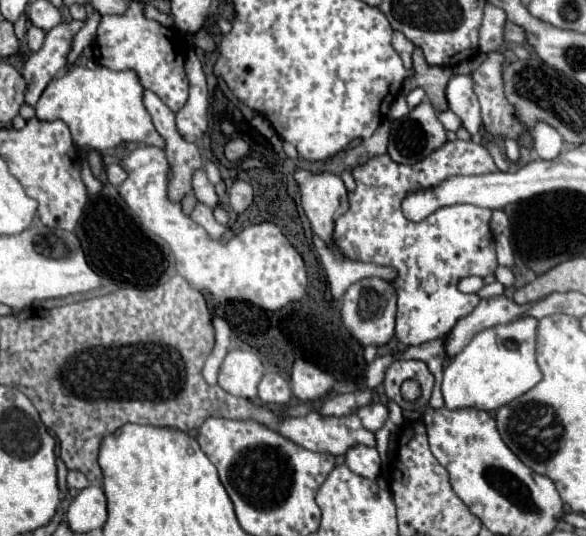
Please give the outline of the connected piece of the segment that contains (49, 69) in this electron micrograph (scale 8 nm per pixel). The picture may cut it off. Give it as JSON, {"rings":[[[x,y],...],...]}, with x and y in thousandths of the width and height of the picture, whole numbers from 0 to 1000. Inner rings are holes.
{"rings":[[[125,37],[121,45],[101,45],[87,52],[77,67],[77,78],[70,93],[56,97],[43,123],[39,123],[39,146],[46,153],[46,172],[43,172],[43,190],[60,198],[63,187],[70,183],[77,160],[87,153],[87,146],[111,127],[111,104],[121,90],[121,71],[128,60],[142,49],[138,37]]]}

